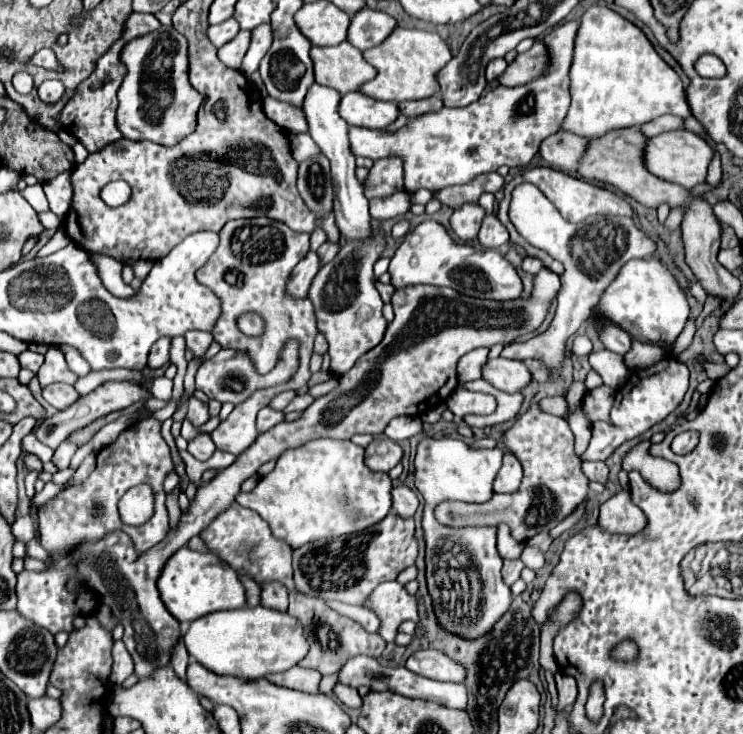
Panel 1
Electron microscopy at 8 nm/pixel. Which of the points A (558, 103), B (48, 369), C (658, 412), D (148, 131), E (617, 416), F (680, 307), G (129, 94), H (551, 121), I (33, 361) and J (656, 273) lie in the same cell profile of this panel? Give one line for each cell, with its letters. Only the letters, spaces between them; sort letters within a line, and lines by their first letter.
A H
B
C E
D G
F J
I

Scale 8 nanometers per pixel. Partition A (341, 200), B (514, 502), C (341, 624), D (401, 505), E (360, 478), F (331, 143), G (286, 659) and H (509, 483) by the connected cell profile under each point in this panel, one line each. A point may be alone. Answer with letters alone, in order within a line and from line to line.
A F
B
C
D
E
G
H

